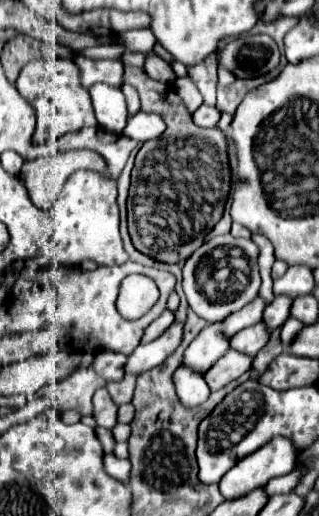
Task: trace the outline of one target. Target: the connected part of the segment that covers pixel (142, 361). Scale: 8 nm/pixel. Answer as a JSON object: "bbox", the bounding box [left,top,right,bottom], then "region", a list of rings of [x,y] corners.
{"bbox":[125,322,183,376],"region":[[[173,322],[157,340],[149,342],[149,344],[139,344],[135,348],[135,352],[127,358],[125,374],[137,376],[137,374],[151,370],[151,368],[159,366],[161,362],[165,362],[165,358],[169,354],[173,354],[173,350],[179,346],[181,334],[183,334],[183,324]]]}

